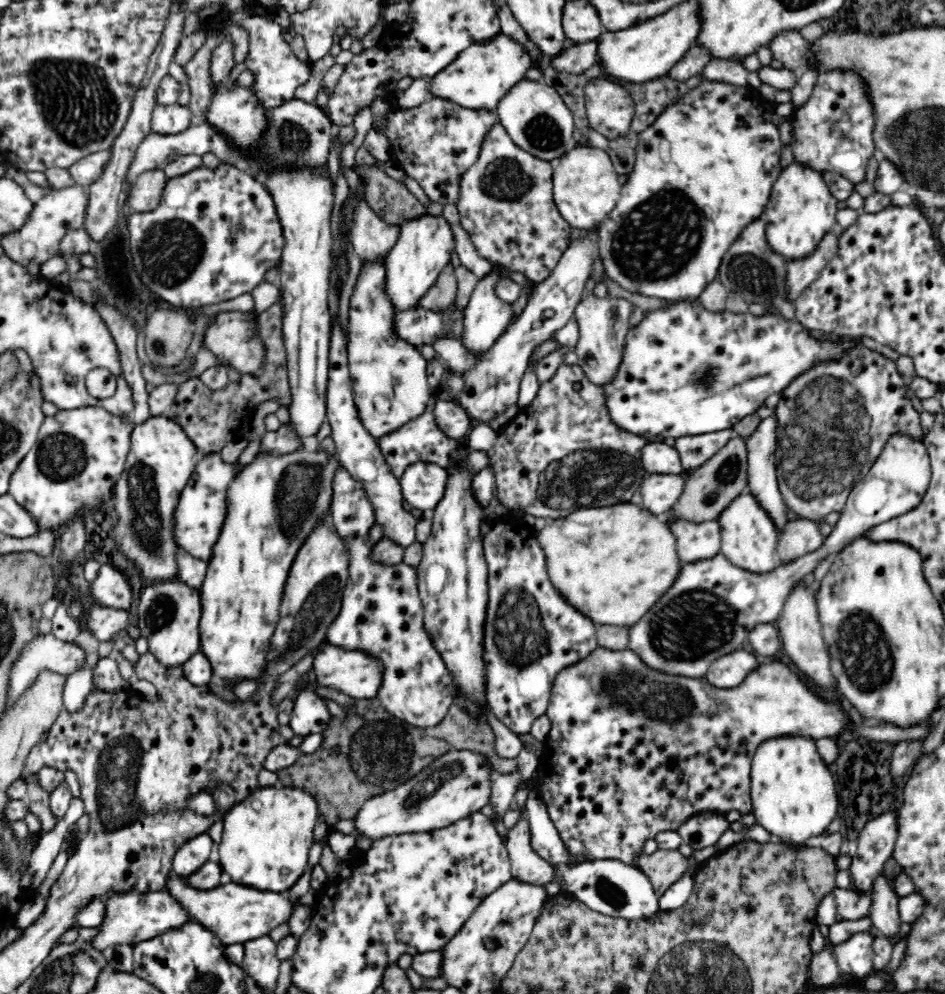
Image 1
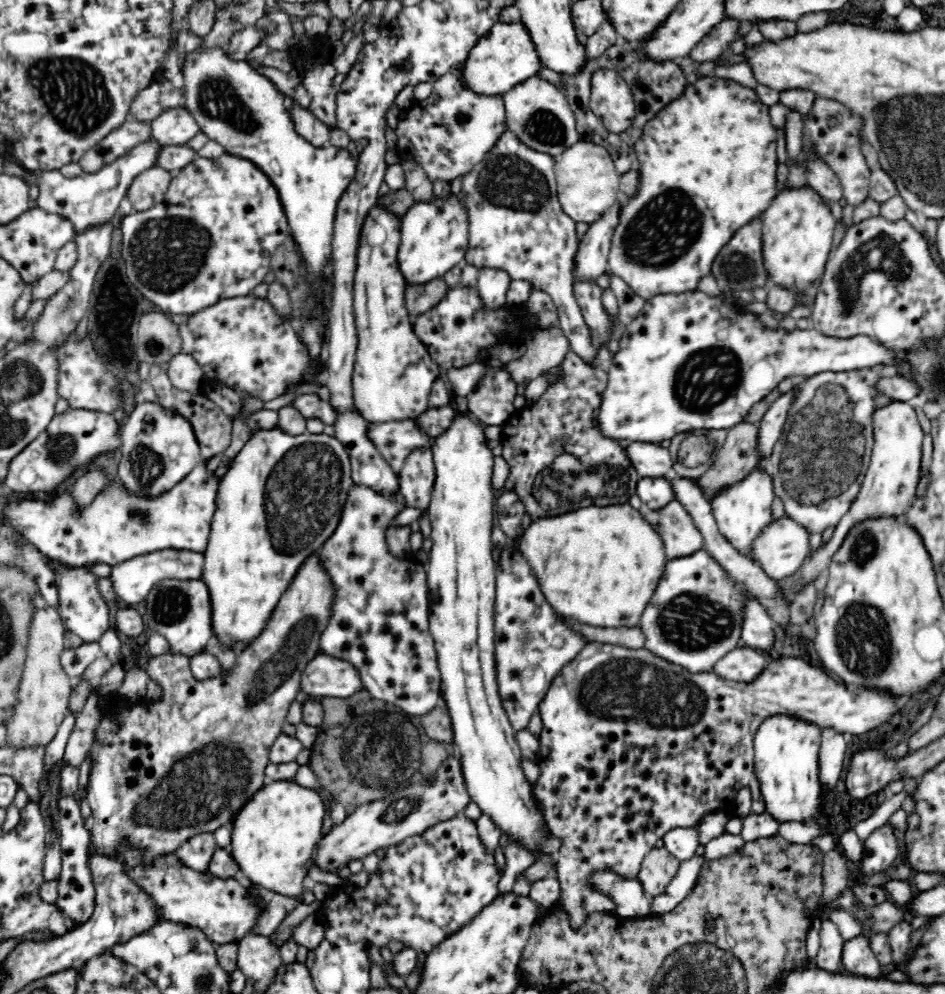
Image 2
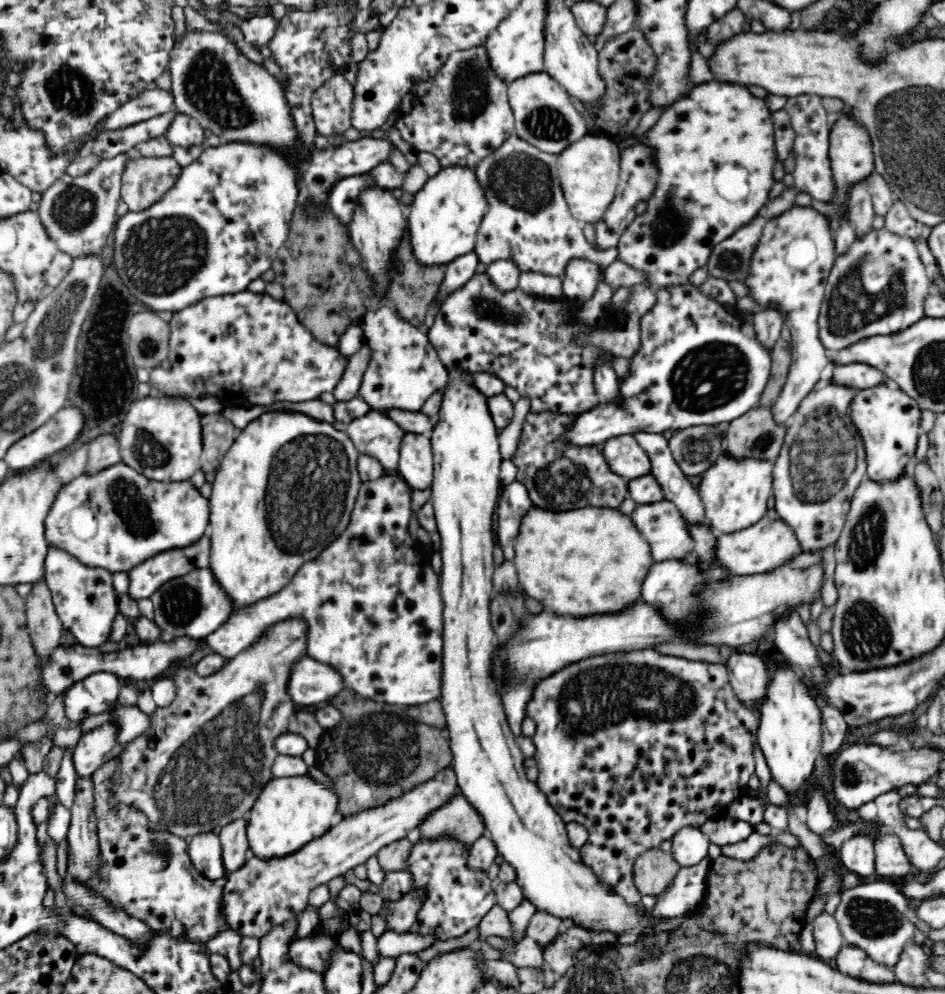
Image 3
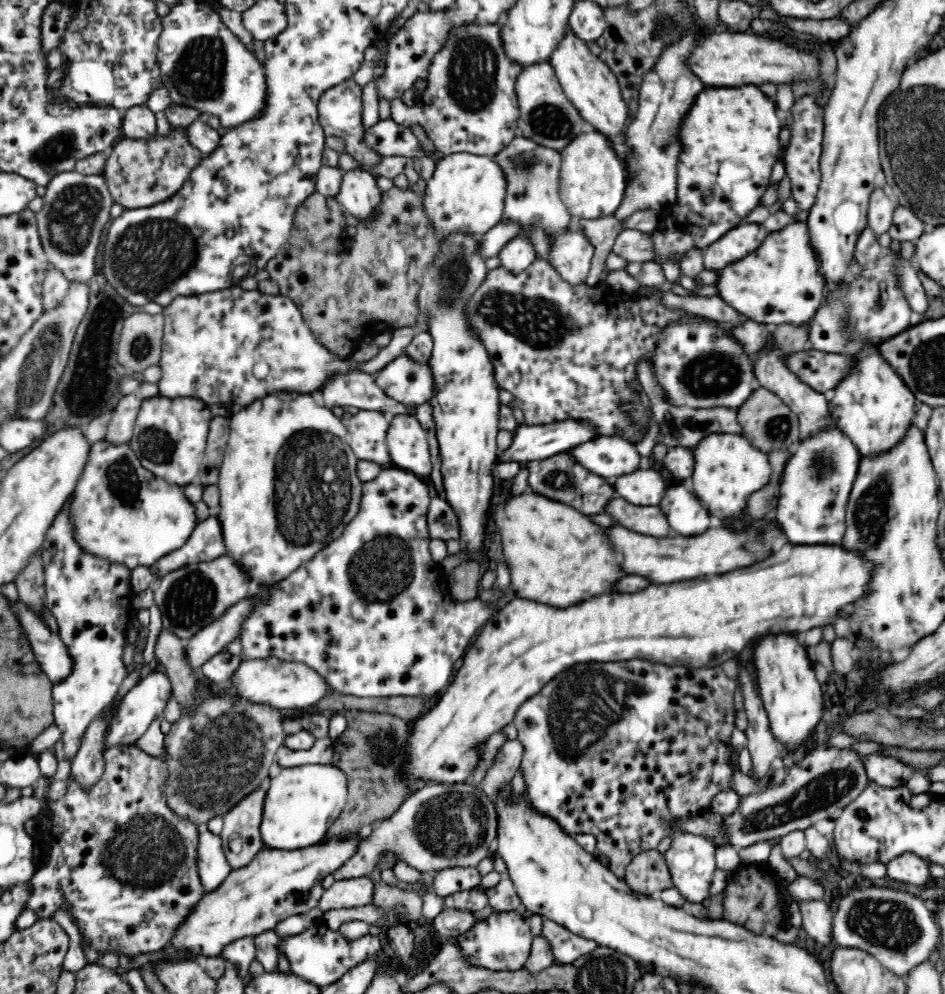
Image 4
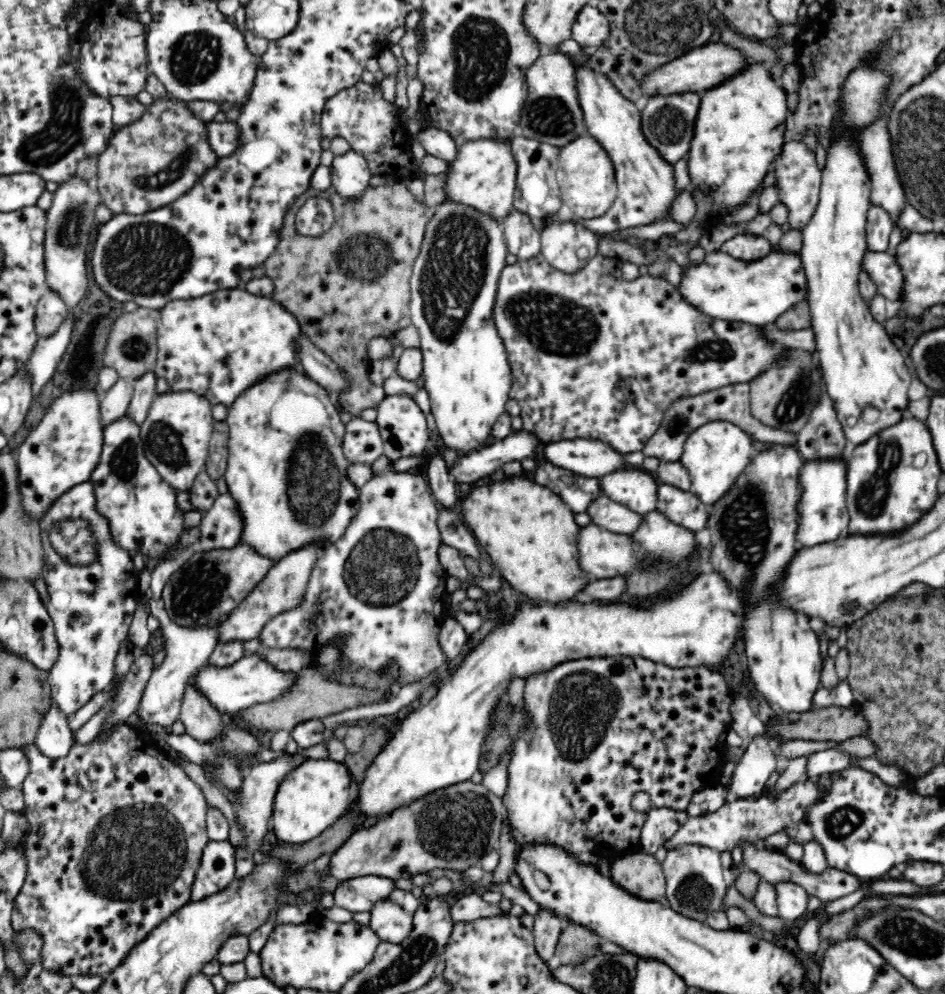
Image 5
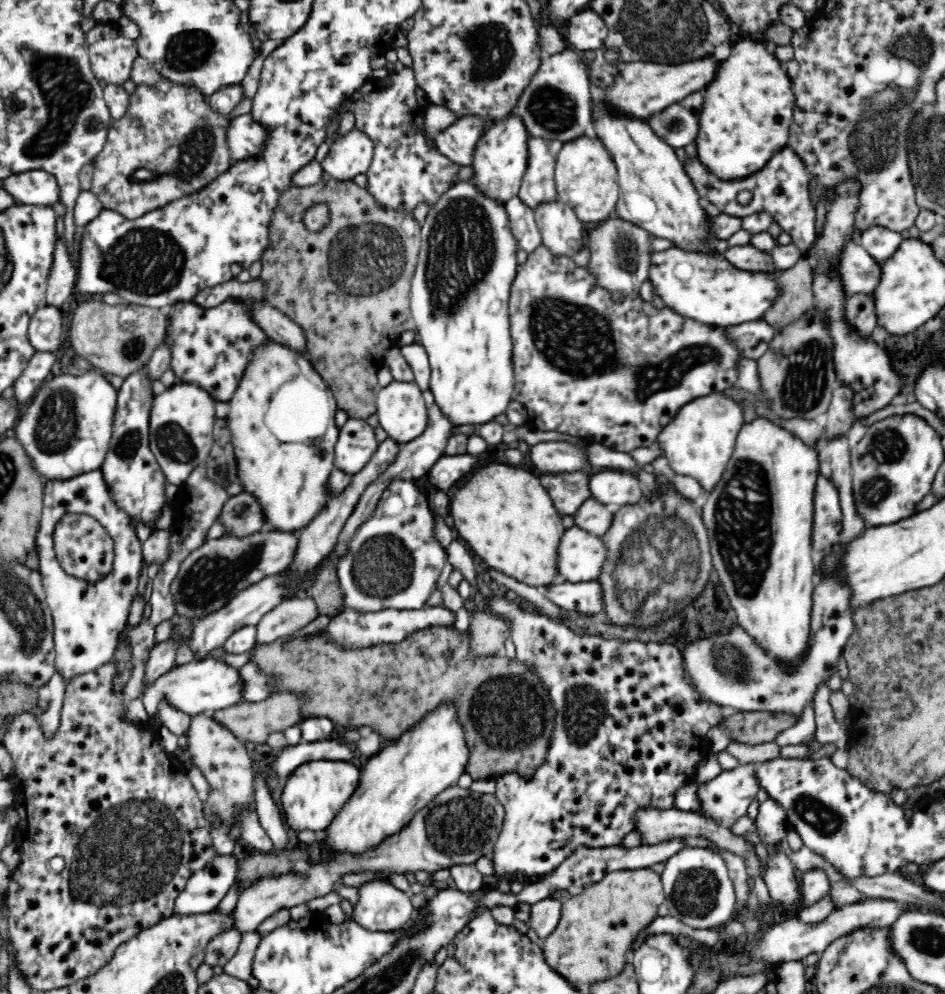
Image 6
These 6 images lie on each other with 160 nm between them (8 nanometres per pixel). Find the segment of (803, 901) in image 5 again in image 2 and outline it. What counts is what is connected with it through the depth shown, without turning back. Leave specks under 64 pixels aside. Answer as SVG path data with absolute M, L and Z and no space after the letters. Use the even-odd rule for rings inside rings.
M823 919L817 924L819 927L819 950L812 961L812 965L830 973L845 972L842 964L844 939L836 924L830 919Z

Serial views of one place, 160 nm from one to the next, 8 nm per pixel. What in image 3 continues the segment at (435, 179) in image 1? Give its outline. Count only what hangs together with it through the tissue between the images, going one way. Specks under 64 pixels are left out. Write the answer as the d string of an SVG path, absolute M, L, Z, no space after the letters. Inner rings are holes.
M483 45L450 55L434 76L432 84L426 95L416 99L412 111L401 113L395 124L402 138L417 153L433 154L442 170L453 166L473 170L478 162L515 134L508 85L495 76Z

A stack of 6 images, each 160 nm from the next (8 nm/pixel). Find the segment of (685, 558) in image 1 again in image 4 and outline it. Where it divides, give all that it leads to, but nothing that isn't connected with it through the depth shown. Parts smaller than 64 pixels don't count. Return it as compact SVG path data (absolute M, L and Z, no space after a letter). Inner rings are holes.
M616 497L607 504L606 512L618 520L628 531L646 538L672 538L675 534L668 523L668 518L656 506L636 506L623 498Z

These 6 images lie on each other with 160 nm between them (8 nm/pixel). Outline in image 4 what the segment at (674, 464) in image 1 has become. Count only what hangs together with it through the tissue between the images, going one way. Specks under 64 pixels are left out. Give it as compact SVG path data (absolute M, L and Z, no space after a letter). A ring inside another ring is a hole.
M623 434L600 435L576 445L569 453L584 468L606 478L624 476L642 468L637 446Z

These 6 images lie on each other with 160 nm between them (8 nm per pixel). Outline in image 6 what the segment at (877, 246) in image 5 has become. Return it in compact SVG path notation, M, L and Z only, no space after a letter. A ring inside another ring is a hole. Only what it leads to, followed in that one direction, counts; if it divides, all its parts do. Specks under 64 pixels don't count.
M868 226L857 238L857 241L880 263L894 254L902 240L899 232L885 226Z

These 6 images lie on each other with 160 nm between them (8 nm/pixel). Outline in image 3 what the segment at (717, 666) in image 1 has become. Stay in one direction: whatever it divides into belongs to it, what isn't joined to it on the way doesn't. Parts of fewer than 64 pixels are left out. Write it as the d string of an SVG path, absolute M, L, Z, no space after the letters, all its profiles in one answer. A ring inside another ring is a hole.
M748 649L734 652L724 664L730 684L742 702L754 704L767 693L768 668L760 656Z

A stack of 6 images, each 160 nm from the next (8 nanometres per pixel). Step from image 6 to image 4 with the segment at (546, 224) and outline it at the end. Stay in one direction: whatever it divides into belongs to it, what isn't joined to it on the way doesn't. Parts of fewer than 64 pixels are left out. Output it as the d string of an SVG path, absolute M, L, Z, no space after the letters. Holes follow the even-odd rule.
M582 231L564 233L551 252L551 265L560 276L574 286L587 280L592 268L594 247L584 238Z

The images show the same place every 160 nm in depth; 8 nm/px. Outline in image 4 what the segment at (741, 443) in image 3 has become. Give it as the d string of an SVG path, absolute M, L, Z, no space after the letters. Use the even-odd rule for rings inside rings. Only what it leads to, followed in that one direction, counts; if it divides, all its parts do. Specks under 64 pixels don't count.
M764 387L757 388L738 409L736 421L742 427L740 434L750 441L750 445L767 455L773 450L791 451L801 438L798 415L776 394Z

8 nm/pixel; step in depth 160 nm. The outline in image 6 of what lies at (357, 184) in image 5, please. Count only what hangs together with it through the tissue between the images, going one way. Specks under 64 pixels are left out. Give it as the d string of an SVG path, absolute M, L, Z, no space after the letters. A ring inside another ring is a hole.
M352 129L347 135L331 142L328 156L321 162L324 173L338 182L352 182L358 175L366 175L374 152L368 135Z

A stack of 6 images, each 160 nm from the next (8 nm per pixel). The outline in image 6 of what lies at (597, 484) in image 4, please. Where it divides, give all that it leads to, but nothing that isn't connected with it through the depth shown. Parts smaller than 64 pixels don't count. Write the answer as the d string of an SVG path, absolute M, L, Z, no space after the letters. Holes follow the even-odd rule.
M584 471L573 473L544 473L540 482L562 515L573 515L585 500L591 497L589 478Z

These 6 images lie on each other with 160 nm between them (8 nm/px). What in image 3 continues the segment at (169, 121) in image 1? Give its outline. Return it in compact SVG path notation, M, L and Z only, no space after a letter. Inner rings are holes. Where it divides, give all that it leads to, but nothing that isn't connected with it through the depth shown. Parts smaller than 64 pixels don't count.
M178 111L170 126L166 128L164 136L172 146L182 146L182 148L200 146L205 143L202 126L192 116Z

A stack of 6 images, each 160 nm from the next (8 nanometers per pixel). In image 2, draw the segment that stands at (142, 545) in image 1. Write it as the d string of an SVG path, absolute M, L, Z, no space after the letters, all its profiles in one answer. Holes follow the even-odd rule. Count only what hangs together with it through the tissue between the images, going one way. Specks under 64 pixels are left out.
M140 402L133 407L128 421L121 428L122 458L117 478L124 489L142 498L154 498L174 488L200 462L200 445L188 419L161 404Z

